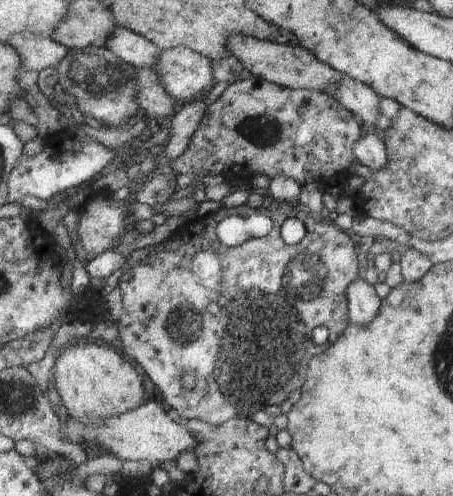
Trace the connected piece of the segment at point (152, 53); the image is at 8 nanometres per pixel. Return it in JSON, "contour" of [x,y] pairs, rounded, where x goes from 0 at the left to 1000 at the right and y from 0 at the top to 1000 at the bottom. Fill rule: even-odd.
{"contour":[[[256,54],[234,79],[232,93],[272,123],[294,129],[305,139],[336,135],[347,127],[358,105],[340,85],[296,63]]]}

